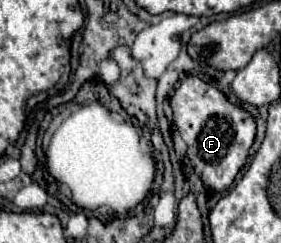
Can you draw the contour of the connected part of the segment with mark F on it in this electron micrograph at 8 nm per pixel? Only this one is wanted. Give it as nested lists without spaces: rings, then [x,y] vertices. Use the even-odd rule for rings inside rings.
[[[187,76],[181,80],[171,98],[171,108],[175,126],[187,144],[187,158],[205,188],[211,192],[227,190],[243,168],[255,140],[255,120],[251,114],[231,104],[221,90],[199,76]]]

